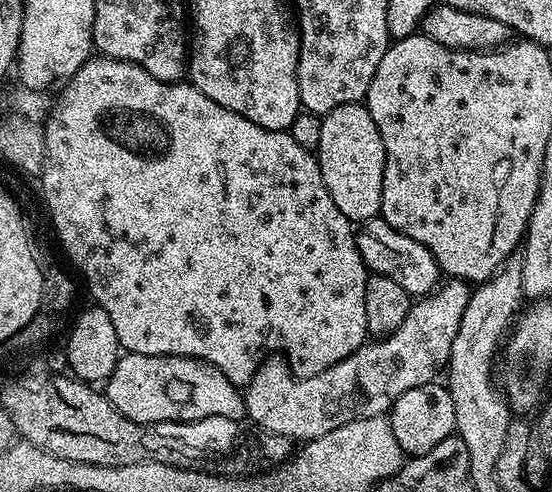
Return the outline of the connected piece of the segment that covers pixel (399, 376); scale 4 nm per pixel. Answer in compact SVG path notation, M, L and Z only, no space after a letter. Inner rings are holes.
M446 280L433 292L419 297L411 305L403 323L395 331L381 340L367 341L352 356L340 360L340 364L332 364L332 368L324 368L316 376L307 378L292 377L290 365L277 357L268 356L252 376L250 385L245 387L245 417L251 418L259 427L259 431L276 436L288 436L295 443L305 444L313 438L324 436L324 432L332 432L332 428L340 428L340 424L348 424L352 420L380 418L389 415L394 402L404 396L412 388L420 388L424 384L435 381L438 373L447 369L452 352L452 340L456 340L456 332L460 328L460 320L464 316L464 308L468 308L468 300L472 293L469 282Z

